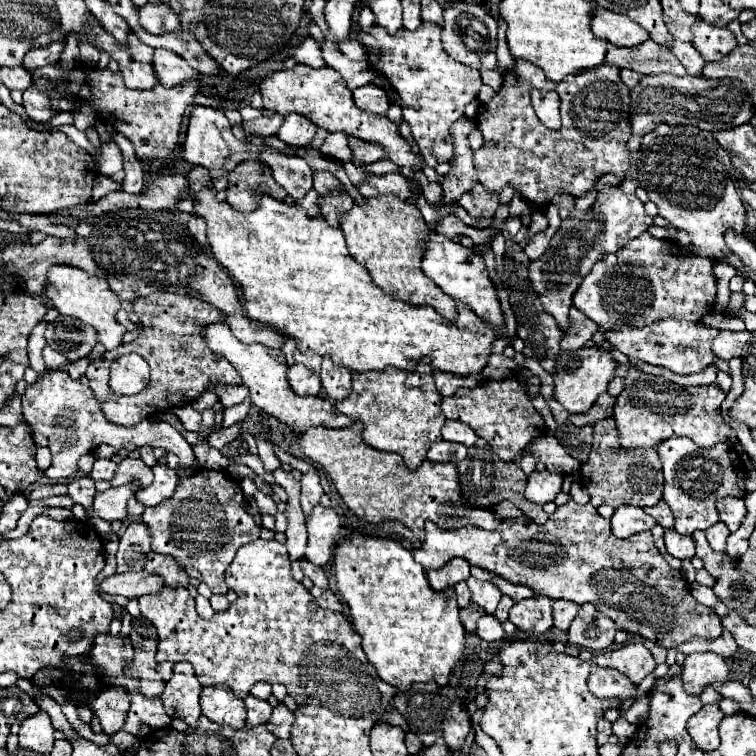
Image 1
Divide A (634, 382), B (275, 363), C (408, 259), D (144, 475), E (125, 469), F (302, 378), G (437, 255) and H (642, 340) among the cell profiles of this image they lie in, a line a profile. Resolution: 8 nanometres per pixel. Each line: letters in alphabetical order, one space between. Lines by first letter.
A
B
C
D E
F
G
H

